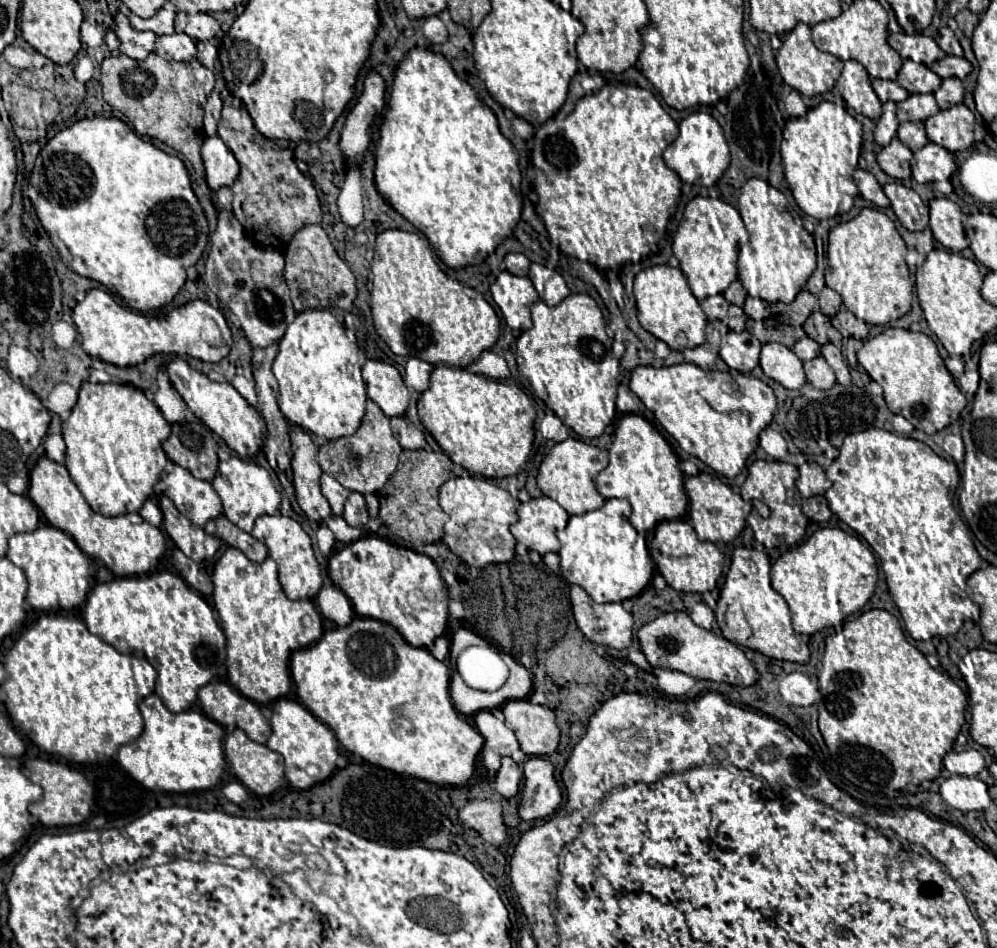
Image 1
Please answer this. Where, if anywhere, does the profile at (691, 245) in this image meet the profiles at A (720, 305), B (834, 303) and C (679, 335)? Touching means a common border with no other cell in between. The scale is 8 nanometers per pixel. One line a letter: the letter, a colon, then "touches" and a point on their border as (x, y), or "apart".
A: touches (710, 295)
B: apart
C: touches (688, 285)

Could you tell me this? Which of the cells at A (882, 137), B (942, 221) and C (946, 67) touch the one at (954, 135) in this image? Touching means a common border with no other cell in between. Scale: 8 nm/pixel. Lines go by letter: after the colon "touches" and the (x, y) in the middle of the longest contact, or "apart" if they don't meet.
A: apart
B: apart
C: apart

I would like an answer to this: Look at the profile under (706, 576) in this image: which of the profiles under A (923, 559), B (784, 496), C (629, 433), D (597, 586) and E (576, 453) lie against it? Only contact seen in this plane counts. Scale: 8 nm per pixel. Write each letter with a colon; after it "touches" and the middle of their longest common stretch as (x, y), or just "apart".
A: apart
B: apart
C: touches (667, 520)
D: touches (651, 556)
E: apart

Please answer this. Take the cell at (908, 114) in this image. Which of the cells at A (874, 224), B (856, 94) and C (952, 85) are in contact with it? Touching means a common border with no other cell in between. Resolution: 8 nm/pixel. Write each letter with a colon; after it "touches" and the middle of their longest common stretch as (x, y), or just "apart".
A: apart
B: apart
C: touches (936, 101)

